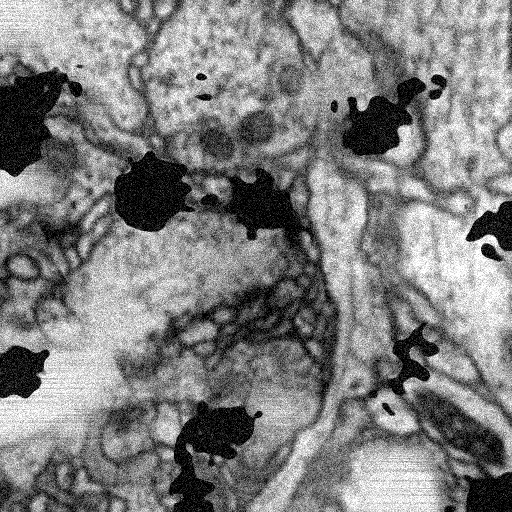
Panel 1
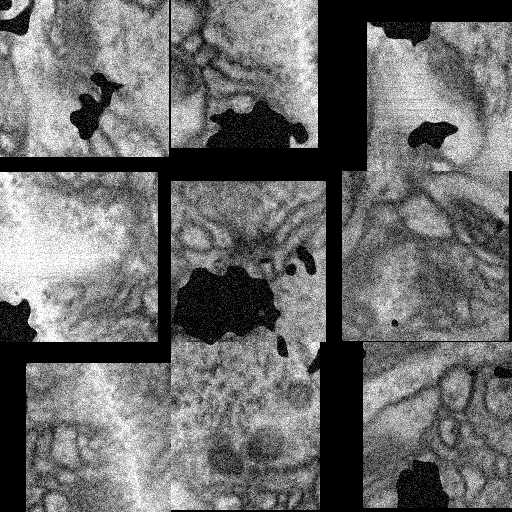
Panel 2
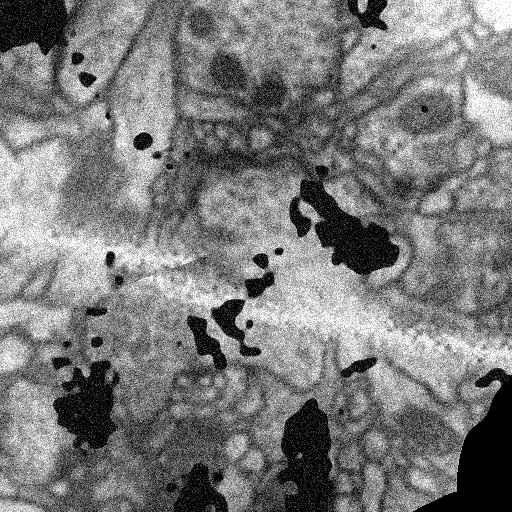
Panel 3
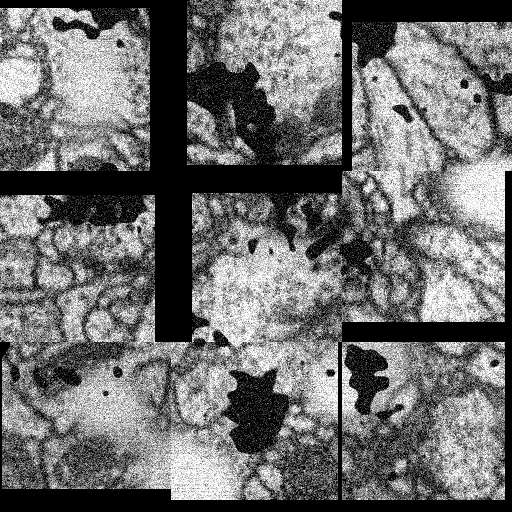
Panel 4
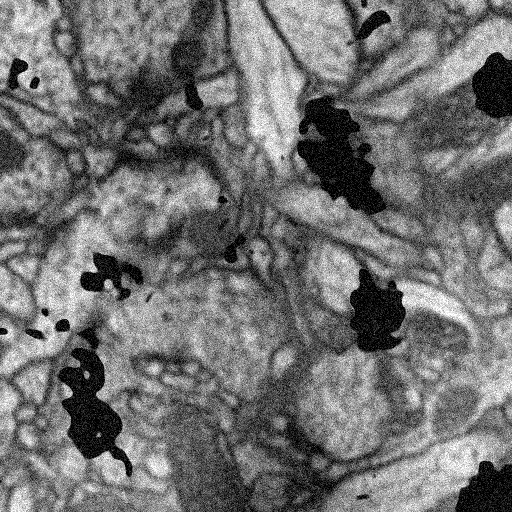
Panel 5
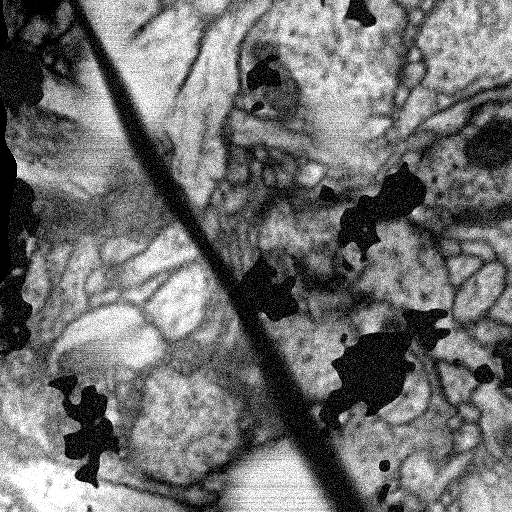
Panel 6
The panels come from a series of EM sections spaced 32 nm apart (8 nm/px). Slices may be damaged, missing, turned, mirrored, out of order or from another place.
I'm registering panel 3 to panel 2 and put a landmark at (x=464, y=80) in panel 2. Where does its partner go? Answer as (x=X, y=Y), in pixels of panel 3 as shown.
(x=82, y=17)

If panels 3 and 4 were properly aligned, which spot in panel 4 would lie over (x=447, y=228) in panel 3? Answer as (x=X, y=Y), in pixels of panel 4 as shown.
(x=46, y=305)

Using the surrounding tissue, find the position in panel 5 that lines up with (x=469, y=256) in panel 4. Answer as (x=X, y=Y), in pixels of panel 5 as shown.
(x=349, y=221)

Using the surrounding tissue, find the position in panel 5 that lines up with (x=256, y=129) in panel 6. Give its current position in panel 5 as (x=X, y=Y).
(x=214, y=87)

